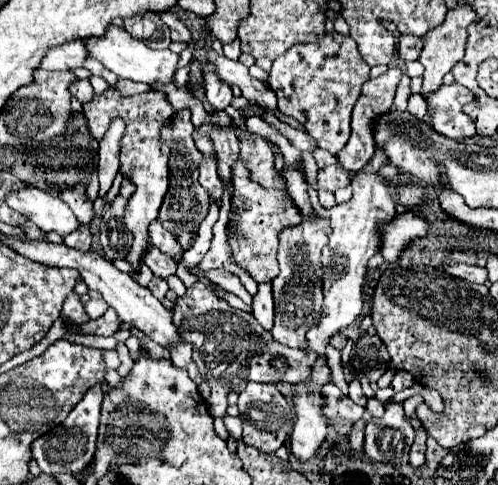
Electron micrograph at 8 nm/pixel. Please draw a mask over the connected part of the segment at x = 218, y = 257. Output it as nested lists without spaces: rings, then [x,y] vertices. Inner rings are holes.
[[[224,185],[224,195],[222,195],[222,207],[220,207],[220,219],[216,221],[214,225],[214,239],[212,239],[212,247],[210,251],[204,255],[204,259],[200,261],[198,269],[200,271],[212,271],[212,269],[224,269],[224,271],[230,271],[234,273],[242,285],[246,285],[246,291],[250,295],[256,293],[258,289],[258,283],[252,281],[248,277],[248,273],[244,273],[236,261],[232,261],[232,249],[228,249],[228,235],[226,235],[226,225],[228,225],[228,217],[230,217],[230,193],[228,193],[228,187]]]

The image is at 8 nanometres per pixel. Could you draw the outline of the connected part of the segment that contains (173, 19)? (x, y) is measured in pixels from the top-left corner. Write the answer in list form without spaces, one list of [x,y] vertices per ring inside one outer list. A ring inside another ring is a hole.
[[[172,11],[162,13],[160,17],[162,17],[162,21],[168,21],[168,25],[170,25],[172,41],[182,41],[182,43],[190,43],[190,41],[192,41],[192,33],[190,33],[190,29],[184,27],[184,23],[182,23]]]

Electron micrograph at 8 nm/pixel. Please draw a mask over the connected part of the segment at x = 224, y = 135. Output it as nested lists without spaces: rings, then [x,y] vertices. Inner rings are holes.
[[[222,127],[218,131],[212,131],[212,143],[218,155],[218,173],[222,181],[230,187],[230,193],[234,191],[232,183],[232,165],[236,159],[240,159],[240,141],[236,139],[234,133],[230,133],[230,127]]]

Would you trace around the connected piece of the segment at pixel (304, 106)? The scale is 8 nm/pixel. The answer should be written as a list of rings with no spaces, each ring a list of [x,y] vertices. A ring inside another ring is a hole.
[[[334,31],[326,33],[320,41],[294,45],[286,55],[278,57],[268,73],[268,85],[278,97],[280,113],[298,119],[316,139],[318,147],[334,155],[348,143],[352,107],[368,73],[370,65],[360,57],[352,37]]]

